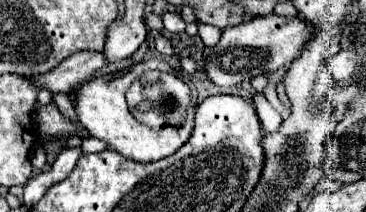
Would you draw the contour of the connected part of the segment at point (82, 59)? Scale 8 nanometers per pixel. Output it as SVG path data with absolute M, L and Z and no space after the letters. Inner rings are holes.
M80 52L80 54L72 54L72 58L60 62L60 66L56 66L56 70L50 70L48 74L30 76L28 80L36 88L48 88L52 94L70 92L70 88L74 84L82 82L84 78L88 78L90 74L94 74L96 70L100 70L106 64L108 64L108 60L100 52Z

